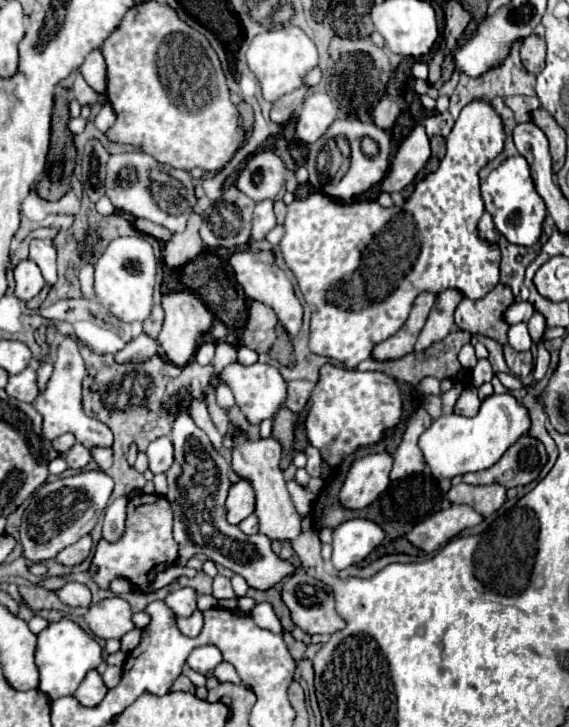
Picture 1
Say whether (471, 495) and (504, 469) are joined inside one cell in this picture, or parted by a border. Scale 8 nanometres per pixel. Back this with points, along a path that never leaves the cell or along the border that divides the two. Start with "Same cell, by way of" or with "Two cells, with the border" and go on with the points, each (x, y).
Two cells, with the border (463, 482), (465, 484), (470, 484), (473, 486), (488, 486), (489, 484), (500, 484), (501, 486), (504, 486), (506, 489)

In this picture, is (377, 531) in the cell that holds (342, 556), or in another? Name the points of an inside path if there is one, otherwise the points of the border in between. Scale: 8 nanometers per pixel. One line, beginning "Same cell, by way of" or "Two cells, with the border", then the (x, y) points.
Same cell, by way of (365, 539)

